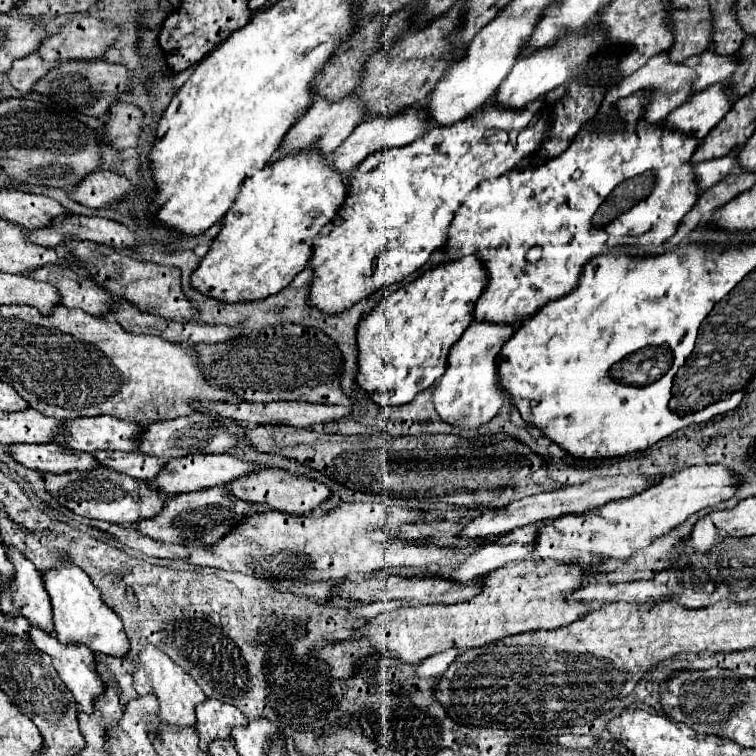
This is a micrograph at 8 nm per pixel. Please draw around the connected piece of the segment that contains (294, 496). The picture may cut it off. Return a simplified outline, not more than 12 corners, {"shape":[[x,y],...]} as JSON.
{"shape":[[260,469],[226,487],[238,499],[308,515],[332,495],[324,483]]}

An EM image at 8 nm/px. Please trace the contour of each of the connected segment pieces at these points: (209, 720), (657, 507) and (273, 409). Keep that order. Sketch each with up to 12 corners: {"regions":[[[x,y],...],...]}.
{"regions":[[[218,699],[196,705],[200,749],[246,725],[242,711]],[[722,463],[544,521],[534,557],[628,559],[736,495]],[[322,403],[196,405],[246,425],[312,427],[348,419],[352,409]]]}

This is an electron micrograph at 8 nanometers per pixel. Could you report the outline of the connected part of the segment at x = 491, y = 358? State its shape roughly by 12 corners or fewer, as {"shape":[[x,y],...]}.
{"shape":[[472,321],[434,387],[440,417],[466,429],[506,401],[498,353],[514,325]]}

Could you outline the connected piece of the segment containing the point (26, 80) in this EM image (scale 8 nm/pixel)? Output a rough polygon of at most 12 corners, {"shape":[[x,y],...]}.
{"shape":[[38,53],[14,61],[12,85],[30,93],[52,69]]}

